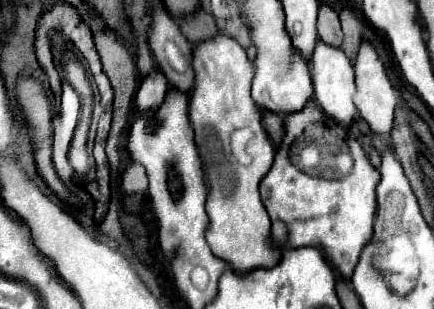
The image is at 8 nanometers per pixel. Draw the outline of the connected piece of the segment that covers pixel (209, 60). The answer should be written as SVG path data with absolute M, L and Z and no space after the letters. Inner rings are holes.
M215 35L211 39L199 41L193 45L191 51L191 63L195 69L195 89L191 93L189 101L189 117L195 129L195 141L201 149L201 155L207 163L207 181L209 181L209 197L207 197L207 215L209 215L209 229L207 229L207 243L219 259L227 261L237 273L247 273L255 267L273 267L279 261L279 249L273 247L269 239L269 215L259 199L259 181L269 171L273 163L275 149L271 141L267 139L263 127L261 127L261 111L251 99L251 79L253 79L253 63L247 59L247 53L243 47L227 37L227 35ZM237 129L251 129L253 137L245 145L247 155L251 155L251 163L243 165L235 159L231 151L231 135Z

